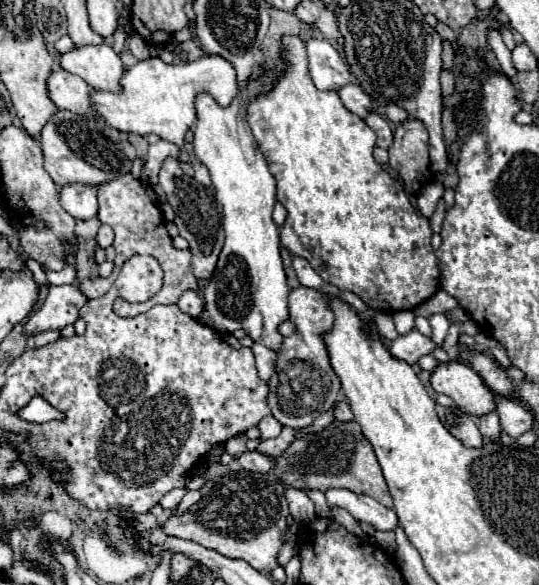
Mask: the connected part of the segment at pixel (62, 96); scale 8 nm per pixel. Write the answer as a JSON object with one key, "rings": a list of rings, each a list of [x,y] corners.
{"rings":[[[60,69],[50,75],[48,91],[50,91],[50,99],[58,105],[58,109],[68,109],[78,115],[96,117],[96,111],[92,109],[92,101],[90,101],[92,87],[84,79]]]}

